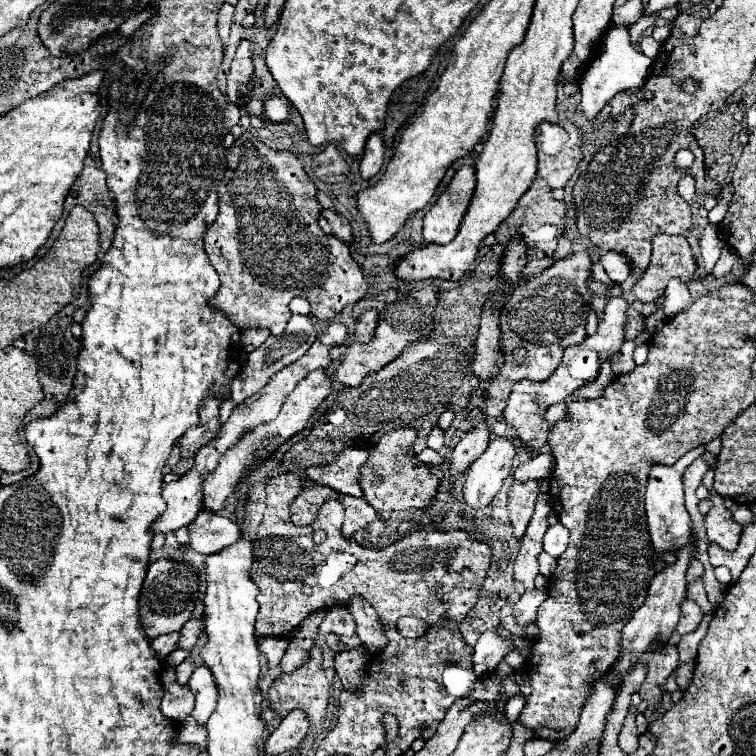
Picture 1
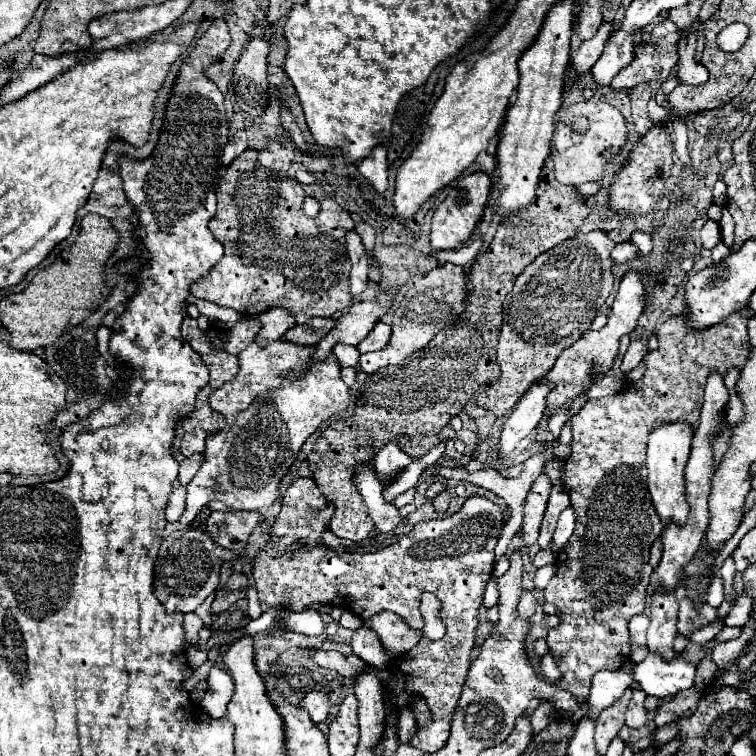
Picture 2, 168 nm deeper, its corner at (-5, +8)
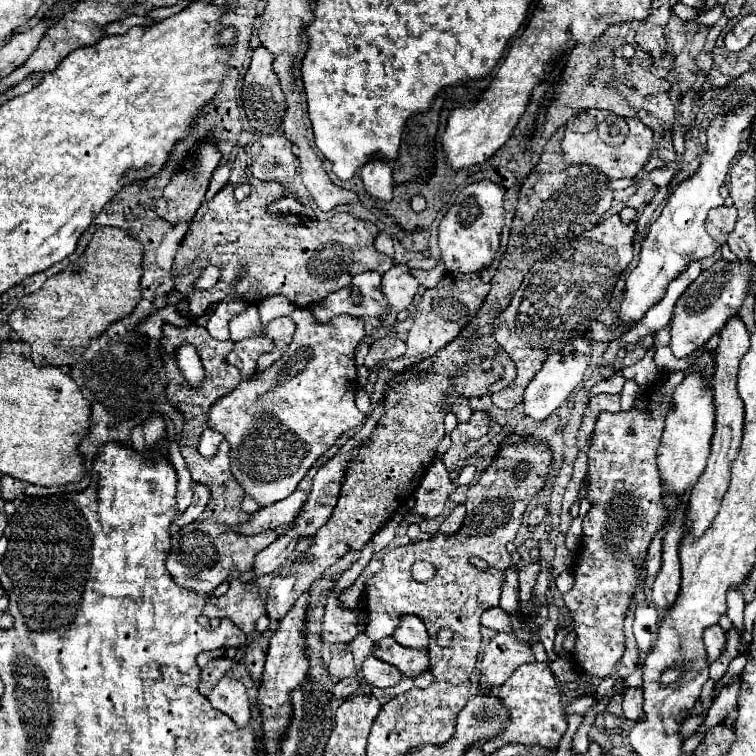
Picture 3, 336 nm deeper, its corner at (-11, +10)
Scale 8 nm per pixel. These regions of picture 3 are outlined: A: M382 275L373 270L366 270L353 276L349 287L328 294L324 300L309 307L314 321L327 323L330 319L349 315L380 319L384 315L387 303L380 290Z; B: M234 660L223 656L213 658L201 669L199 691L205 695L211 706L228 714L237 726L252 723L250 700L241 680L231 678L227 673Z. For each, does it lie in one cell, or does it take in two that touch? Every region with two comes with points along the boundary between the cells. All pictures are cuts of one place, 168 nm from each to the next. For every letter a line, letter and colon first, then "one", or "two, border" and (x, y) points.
A: one
B: two, border (226, 675), (207, 692), (206, 696)

